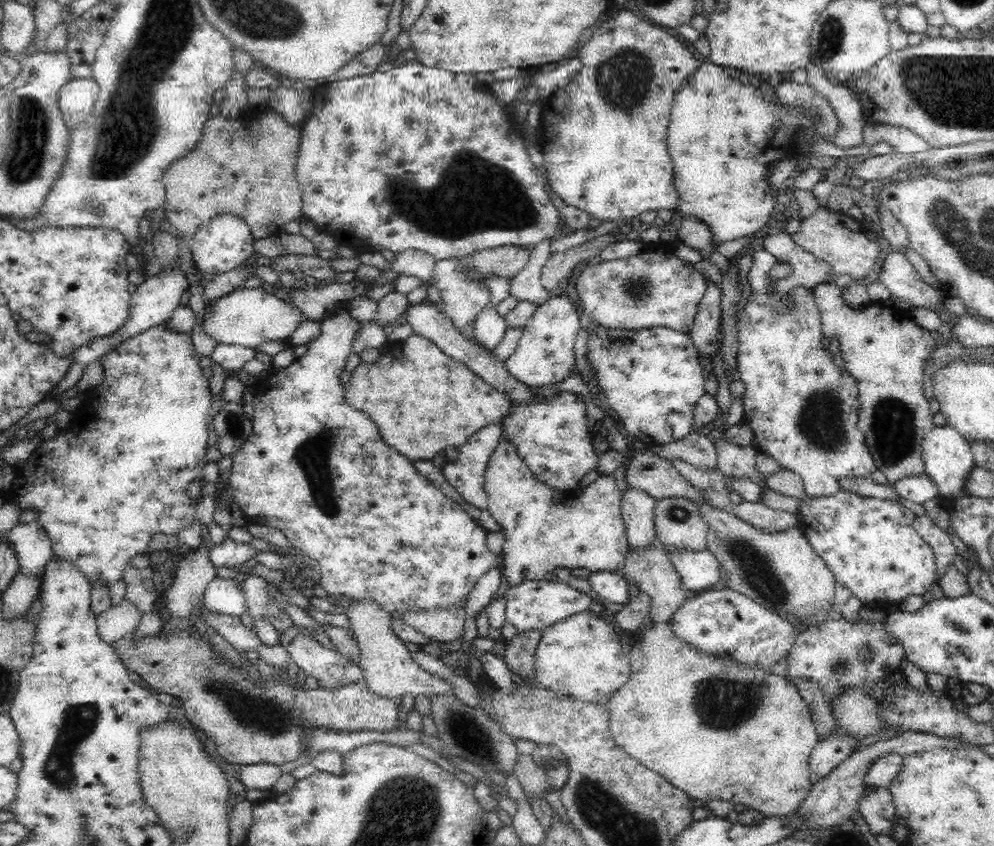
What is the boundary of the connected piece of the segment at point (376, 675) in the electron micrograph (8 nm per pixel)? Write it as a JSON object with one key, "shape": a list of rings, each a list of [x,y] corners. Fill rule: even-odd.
{"shape":[[[364,600],[364,602],[346,602],[346,611],[349,617],[350,631],[354,634],[359,650],[357,665],[361,668],[363,682],[380,698],[387,698],[392,703],[402,702],[404,696],[426,696],[432,699],[434,696],[444,696],[451,692],[448,683],[434,677],[424,671],[410,658],[410,651],[402,644],[402,641],[392,633],[390,623],[393,617],[382,610],[376,603]]]}

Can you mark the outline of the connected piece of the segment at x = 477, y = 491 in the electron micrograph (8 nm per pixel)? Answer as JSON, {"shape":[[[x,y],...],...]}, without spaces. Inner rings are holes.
{"shape":[[[489,424],[477,434],[474,434],[468,442],[459,448],[460,455],[454,463],[448,463],[441,470],[446,481],[454,487],[462,499],[474,508],[486,510],[487,495],[485,494],[485,474],[492,454],[495,454],[496,448],[501,444],[502,424]]]}

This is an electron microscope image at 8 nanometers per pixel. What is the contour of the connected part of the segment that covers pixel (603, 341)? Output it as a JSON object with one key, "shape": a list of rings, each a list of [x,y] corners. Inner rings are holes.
{"shape":[[[602,326],[597,334],[590,333],[587,344],[590,363],[596,369],[596,377],[600,381],[605,400],[620,415],[624,428],[646,447],[664,446],[688,436],[694,424],[694,407],[697,400],[706,393],[703,370],[690,334],[666,327],[610,331]]]}

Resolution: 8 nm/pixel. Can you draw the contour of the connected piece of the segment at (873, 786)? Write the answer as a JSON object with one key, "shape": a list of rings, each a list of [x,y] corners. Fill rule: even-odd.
{"shape":[[[895,752],[885,757],[875,758],[867,768],[863,778],[865,790],[878,790],[883,788],[889,790],[890,784],[896,780],[903,766],[903,757]]]}

